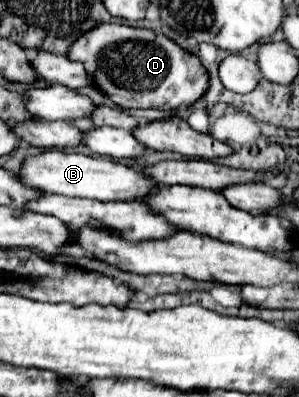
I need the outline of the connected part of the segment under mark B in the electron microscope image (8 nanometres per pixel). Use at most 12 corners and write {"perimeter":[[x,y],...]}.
{"perimeter":[[46,150],[16,174],[40,192],[100,202],[156,186],[106,158]]}

